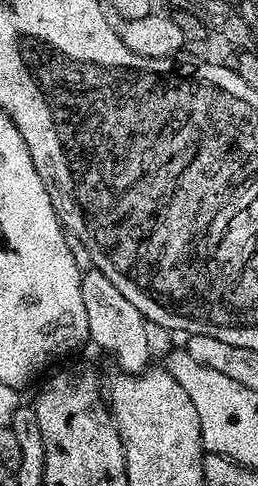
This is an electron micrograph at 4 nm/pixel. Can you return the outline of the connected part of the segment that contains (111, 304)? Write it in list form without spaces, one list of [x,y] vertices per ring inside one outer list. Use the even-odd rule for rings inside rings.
[[[87,269],[83,272],[80,295],[84,295],[84,311],[88,314],[89,340],[95,341],[104,352],[114,353],[114,361],[119,365],[117,368],[121,372],[143,372],[151,364],[149,333],[151,330],[148,328],[146,318],[140,315],[140,311],[136,311],[136,307],[132,307],[132,303],[128,303],[128,299],[124,299],[124,295],[120,295],[120,287],[114,286],[112,279],[108,279],[108,275],[104,275],[99,269]]]

